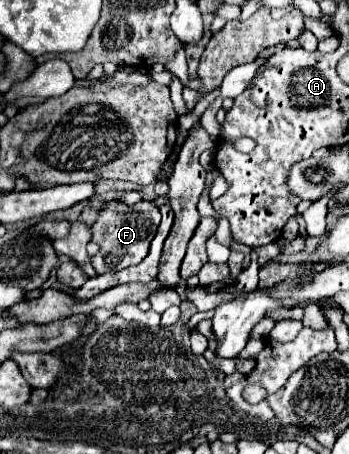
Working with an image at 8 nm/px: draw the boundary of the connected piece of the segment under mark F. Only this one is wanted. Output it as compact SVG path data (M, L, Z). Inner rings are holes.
M119 201L105 203L105 209L99 211L93 223L93 233L95 233L93 239L101 245L99 253L91 257L91 265L95 267L95 271L97 273L121 271L129 265L141 263L149 253L149 245L157 233L159 221L161 221L161 213L155 203L149 201L139 201L135 205L123 205ZM97 233L103 233L103 237L99 237Z

